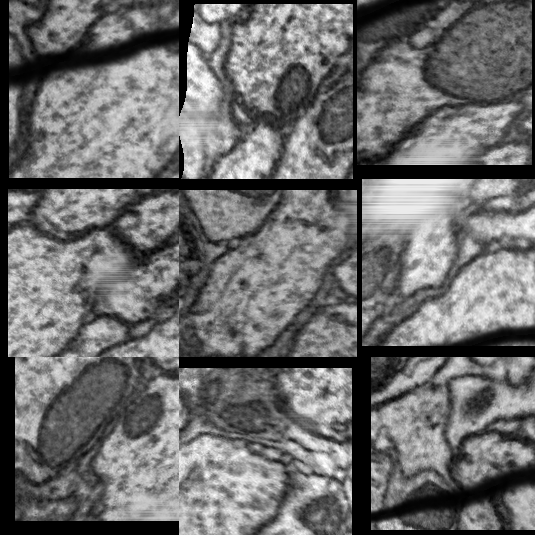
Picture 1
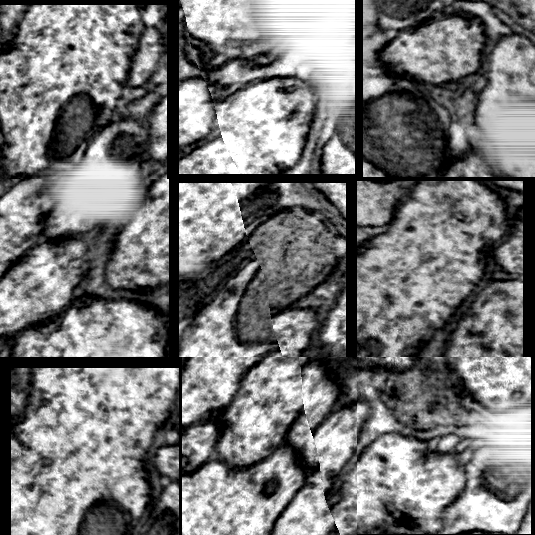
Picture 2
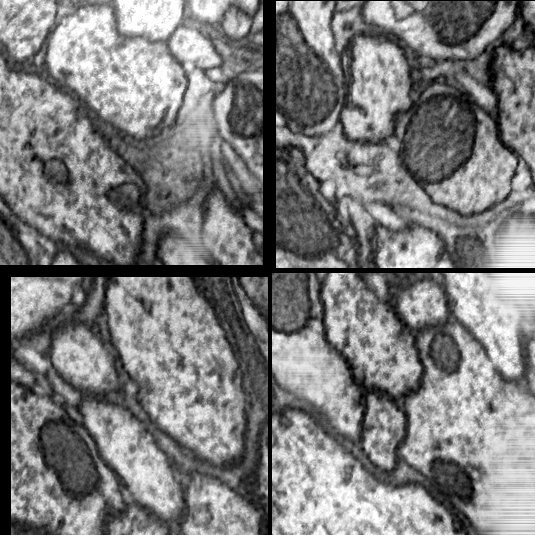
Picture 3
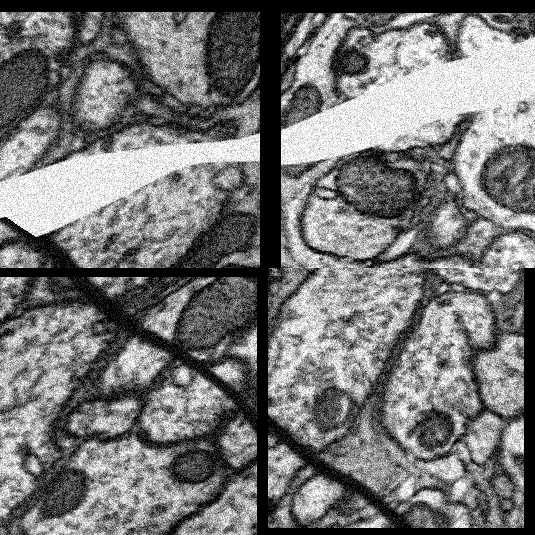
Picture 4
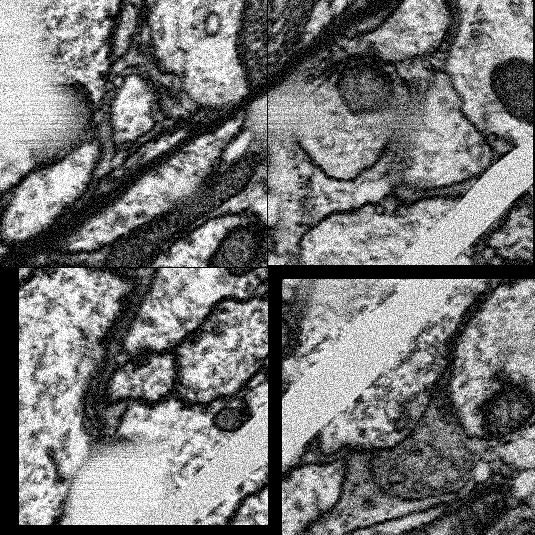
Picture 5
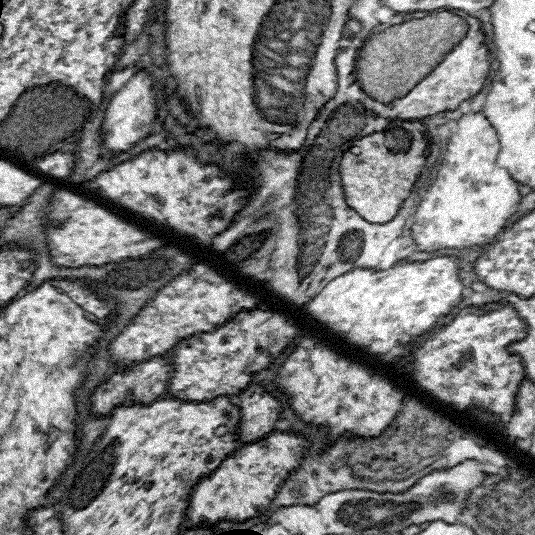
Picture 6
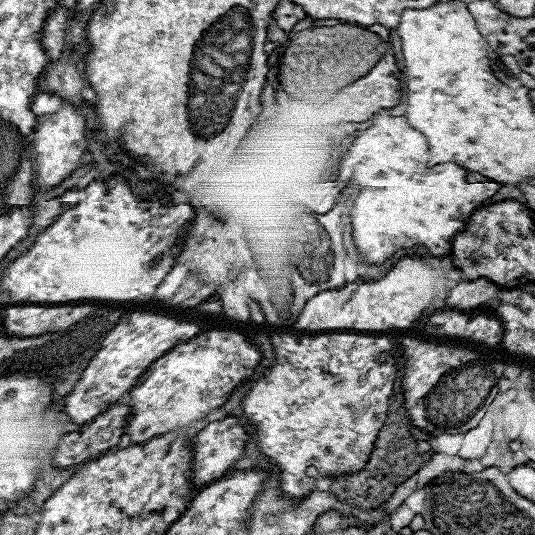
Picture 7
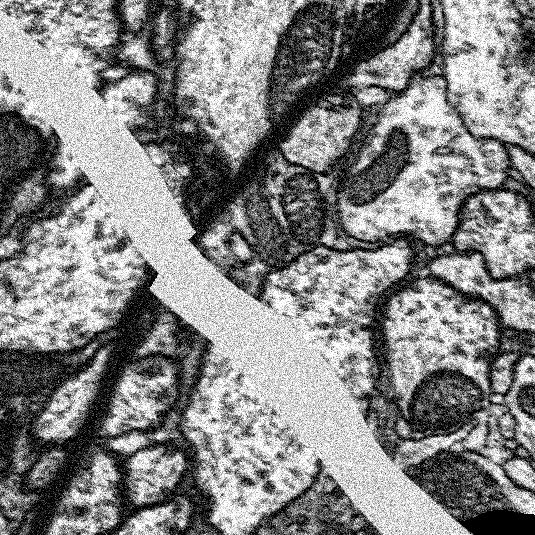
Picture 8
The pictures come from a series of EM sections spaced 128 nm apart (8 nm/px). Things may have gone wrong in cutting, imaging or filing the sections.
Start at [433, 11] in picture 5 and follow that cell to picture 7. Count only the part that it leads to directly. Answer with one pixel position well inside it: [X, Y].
[377, 91]

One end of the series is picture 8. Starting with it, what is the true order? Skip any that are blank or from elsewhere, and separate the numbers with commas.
8, 7, 6, 5, 4, 3, 2, 1

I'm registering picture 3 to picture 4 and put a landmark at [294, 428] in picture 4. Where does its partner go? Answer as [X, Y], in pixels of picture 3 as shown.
[143, 235]

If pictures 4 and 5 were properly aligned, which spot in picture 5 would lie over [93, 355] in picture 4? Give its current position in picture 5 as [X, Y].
[134, 300]

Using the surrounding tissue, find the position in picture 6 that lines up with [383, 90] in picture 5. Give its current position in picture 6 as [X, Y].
[422, 140]

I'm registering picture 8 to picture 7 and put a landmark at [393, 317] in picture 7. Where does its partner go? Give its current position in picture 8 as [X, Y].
[390, 269]

